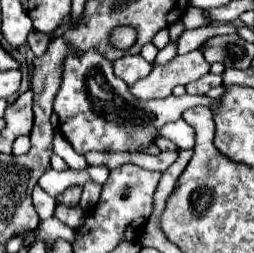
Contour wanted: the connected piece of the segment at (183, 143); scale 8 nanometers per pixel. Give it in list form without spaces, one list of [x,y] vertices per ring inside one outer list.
[[[177,120],[177,122],[171,122],[171,124],[163,126],[161,130],[157,130],[157,138],[167,138],[179,150],[189,150],[189,148],[193,148],[195,132],[185,120]]]

